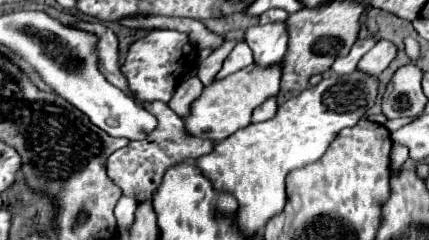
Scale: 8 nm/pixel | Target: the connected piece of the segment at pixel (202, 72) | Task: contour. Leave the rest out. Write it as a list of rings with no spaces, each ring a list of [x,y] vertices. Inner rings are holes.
[[[234,39],[234,41],[226,41],[224,45],[220,45],[220,49],[218,51],[214,51],[210,57],[206,57],[202,63],[200,63],[200,67],[198,67],[198,79],[204,83],[204,85],[208,85],[208,83],[212,83],[212,79],[216,77],[216,73],[220,71],[220,67],[222,67],[222,61],[226,59],[226,55],[236,47],[236,43],[240,43],[242,39]]]

